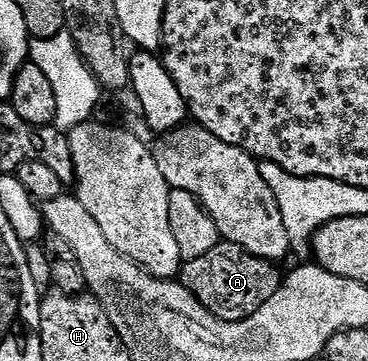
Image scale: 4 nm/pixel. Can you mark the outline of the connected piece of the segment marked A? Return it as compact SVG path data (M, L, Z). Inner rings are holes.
M222 242L202 254L202 258L183 261L178 280L210 314L220 320L238 321L250 318L267 300L274 298L282 283L276 268L273 261L251 256L242 246Z

